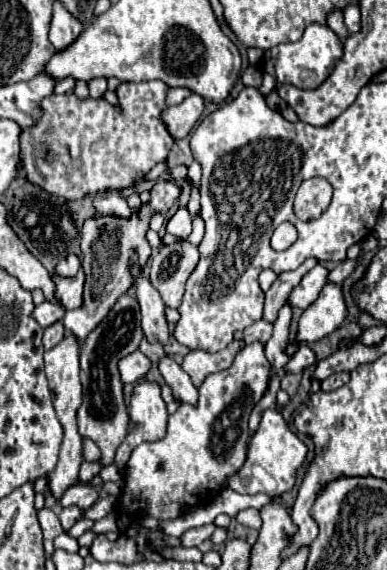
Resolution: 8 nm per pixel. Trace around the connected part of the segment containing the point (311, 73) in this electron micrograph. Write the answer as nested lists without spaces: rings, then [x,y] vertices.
[[[312,24],[306,28],[304,36],[298,42],[280,44],[266,50],[260,66],[262,66],[262,72],[270,74],[276,80],[276,88],[284,84],[292,84],[300,90],[314,90],[332,74],[340,56],[342,56],[342,42],[338,40],[338,36],[328,26]]]

